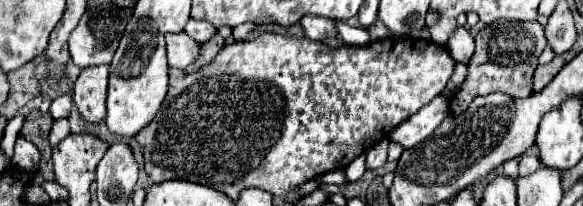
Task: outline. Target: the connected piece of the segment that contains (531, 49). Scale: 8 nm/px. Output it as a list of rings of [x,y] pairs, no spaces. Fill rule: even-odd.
[[[497,20],[495,24],[487,24],[475,38],[475,54],[469,64],[467,80],[461,90],[451,98],[451,112],[461,114],[471,104],[475,96],[487,96],[493,92],[503,92],[513,98],[531,96],[533,72],[537,68],[537,58],[547,46],[543,26],[539,22],[513,22],[513,20]]]

